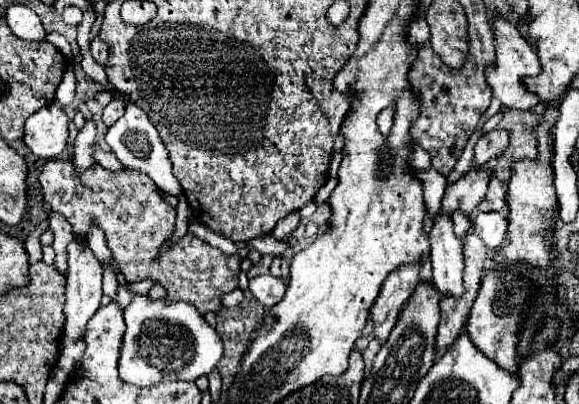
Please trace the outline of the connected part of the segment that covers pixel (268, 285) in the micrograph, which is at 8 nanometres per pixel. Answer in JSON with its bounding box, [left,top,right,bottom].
[248,275,286,309]

